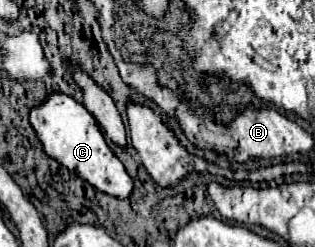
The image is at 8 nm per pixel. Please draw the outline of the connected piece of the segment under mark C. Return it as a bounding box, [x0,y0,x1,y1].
[29,93,133,197]

